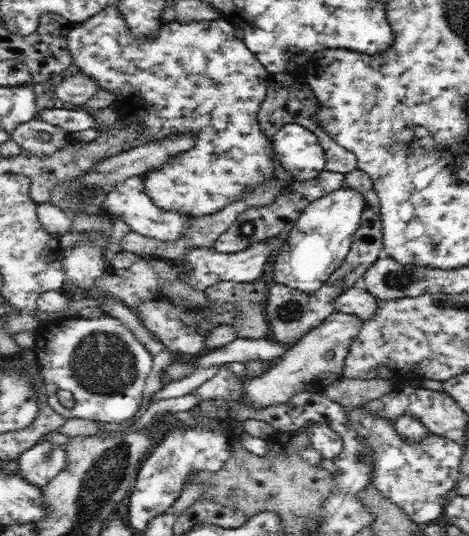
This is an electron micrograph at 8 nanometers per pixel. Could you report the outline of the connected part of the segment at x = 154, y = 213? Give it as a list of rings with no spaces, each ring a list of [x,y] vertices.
[[[143,174],[128,177],[126,181],[120,181],[112,187],[112,191],[108,193],[108,197],[104,199],[102,205],[104,213],[112,220],[114,218],[122,218],[128,223],[130,230],[138,232],[146,237],[156,238],[157,240],[174,241],[184,232],[187,232],[189,221],[192,217],[180,215],[175,211],[164,211],[156,207],[152,200],[145,192]]]

